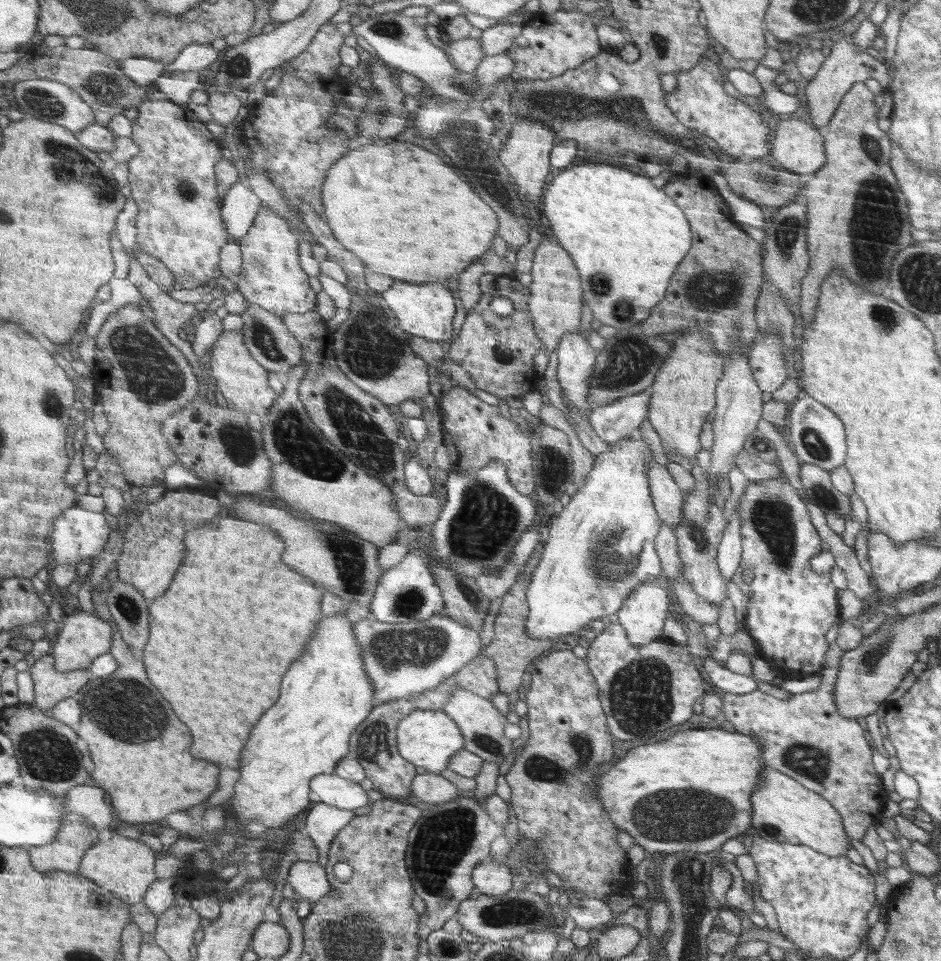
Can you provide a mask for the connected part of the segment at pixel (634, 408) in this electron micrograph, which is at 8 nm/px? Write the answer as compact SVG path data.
M644 392L619 398L611 404L591 410L589 423L602 442L615 444L638 433L638 428L649 414L649 396Z

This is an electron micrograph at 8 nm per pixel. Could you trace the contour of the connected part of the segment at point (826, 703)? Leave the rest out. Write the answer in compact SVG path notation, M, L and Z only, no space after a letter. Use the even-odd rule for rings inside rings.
M836 643L832 644L829 654L826 655L825 664L820 670L821 681L816 690L800 695L792 694L786 700L772 697L757 688L742 694L722 692L721 697L726 720L734 725L735 731L757 737L763 750L761 756L764 757L765 766L786 773L786 776L791 776L807 789L825 797L834 809L841 813L844 831L850 834L852 839L862 842L862 836L866 834L864 830L868 830L870 826L882 825L882 810L886 808L888 798L876 798L882 788L879 774L876 774L870 760L870 748L862 736L862 726L854 717L842 716L835 703L835 684L845 651Z

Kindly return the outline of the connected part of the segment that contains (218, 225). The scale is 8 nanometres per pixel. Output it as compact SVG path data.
M153 97L142 103L139 109L140 116L133 124L132 138L140 145L141 153L129 161L132 197L141 208L137 220L139 246L160 258L174 273L176 284L166 290L200 288L223 275L222 251L232 237L223 216L224 200L218 194L217 177L218 163L229 157L228 149L223 149L225 143L218 140L186 105Z

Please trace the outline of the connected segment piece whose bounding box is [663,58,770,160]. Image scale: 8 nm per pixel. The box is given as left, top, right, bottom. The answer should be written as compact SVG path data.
M703 58L697 66L689 71L678 71L675 76L678 86L671 93L664 92L663 101L678 122L700 135L711 137L718 143L719 148L732 158L766 158L766 142L770 130L764 122L760 122L760 114L754 112L752 106L746 106L744 102L728 96L722 90L720 84L726 80L722 66L710 62L710 58Z

